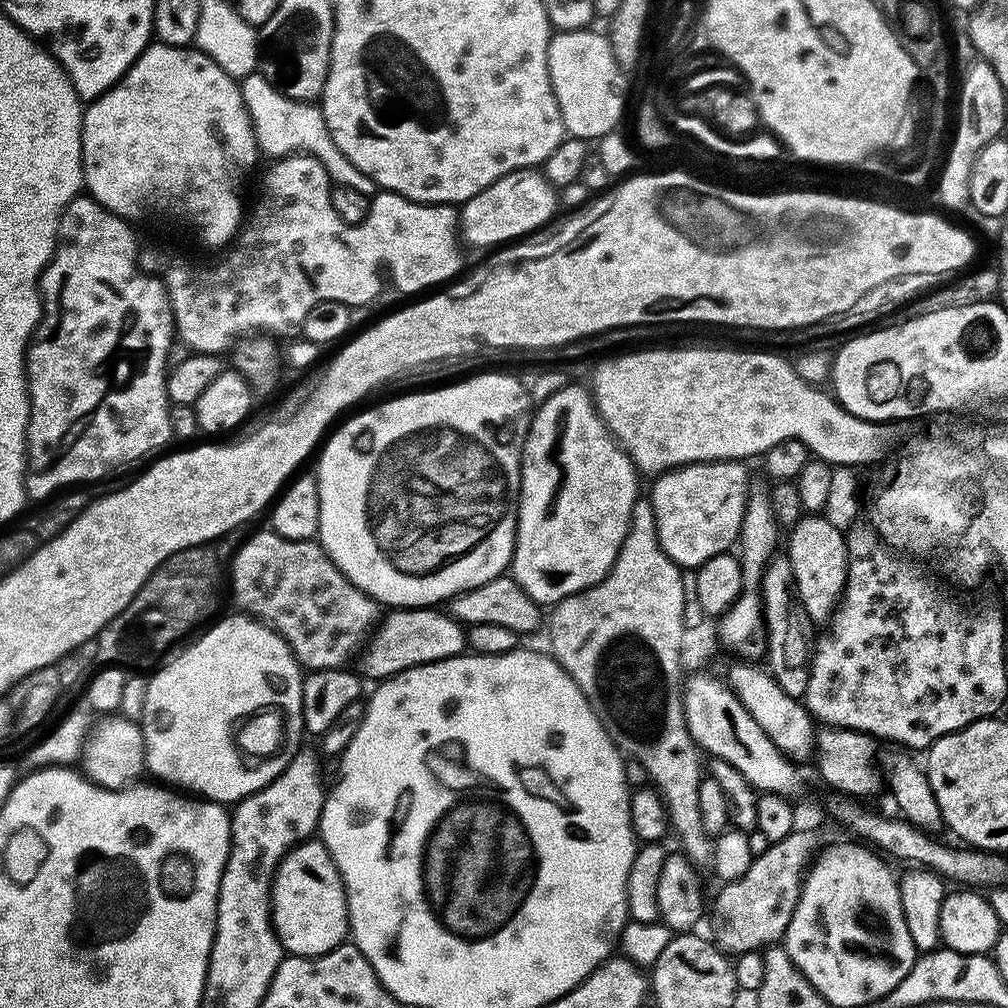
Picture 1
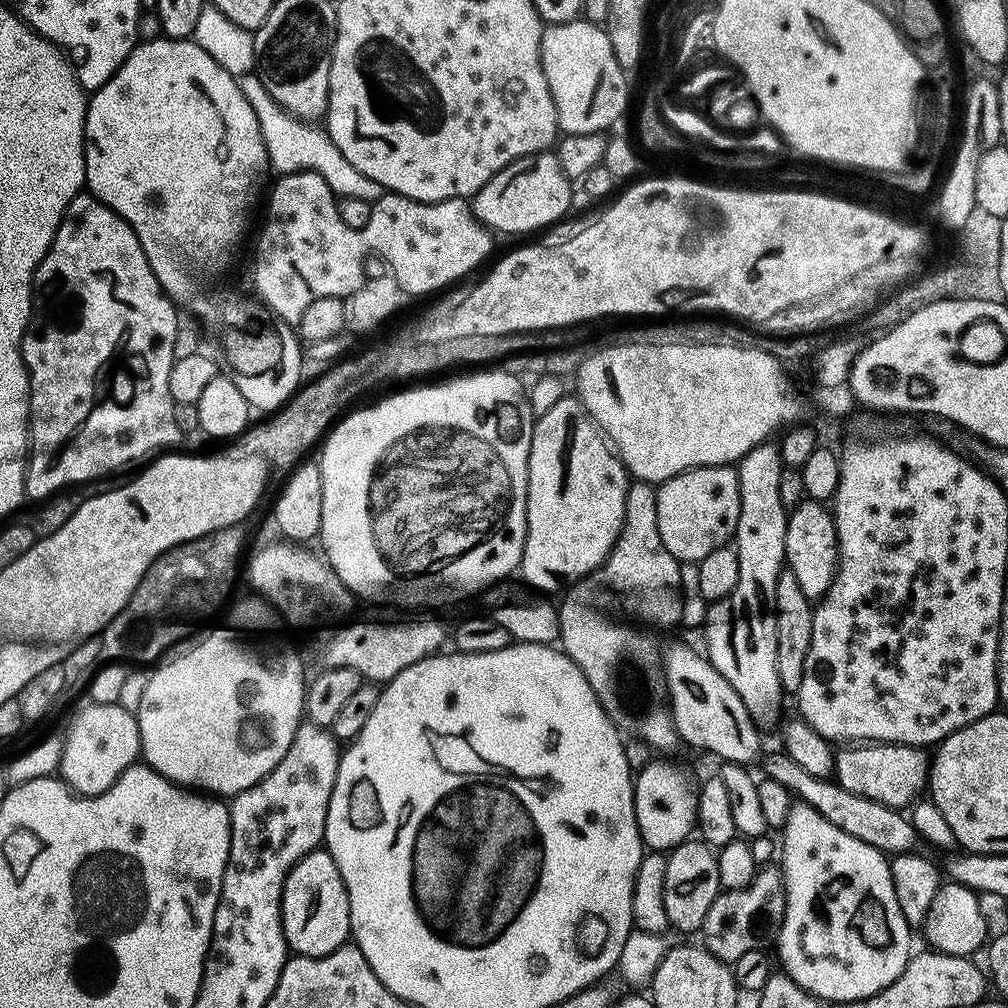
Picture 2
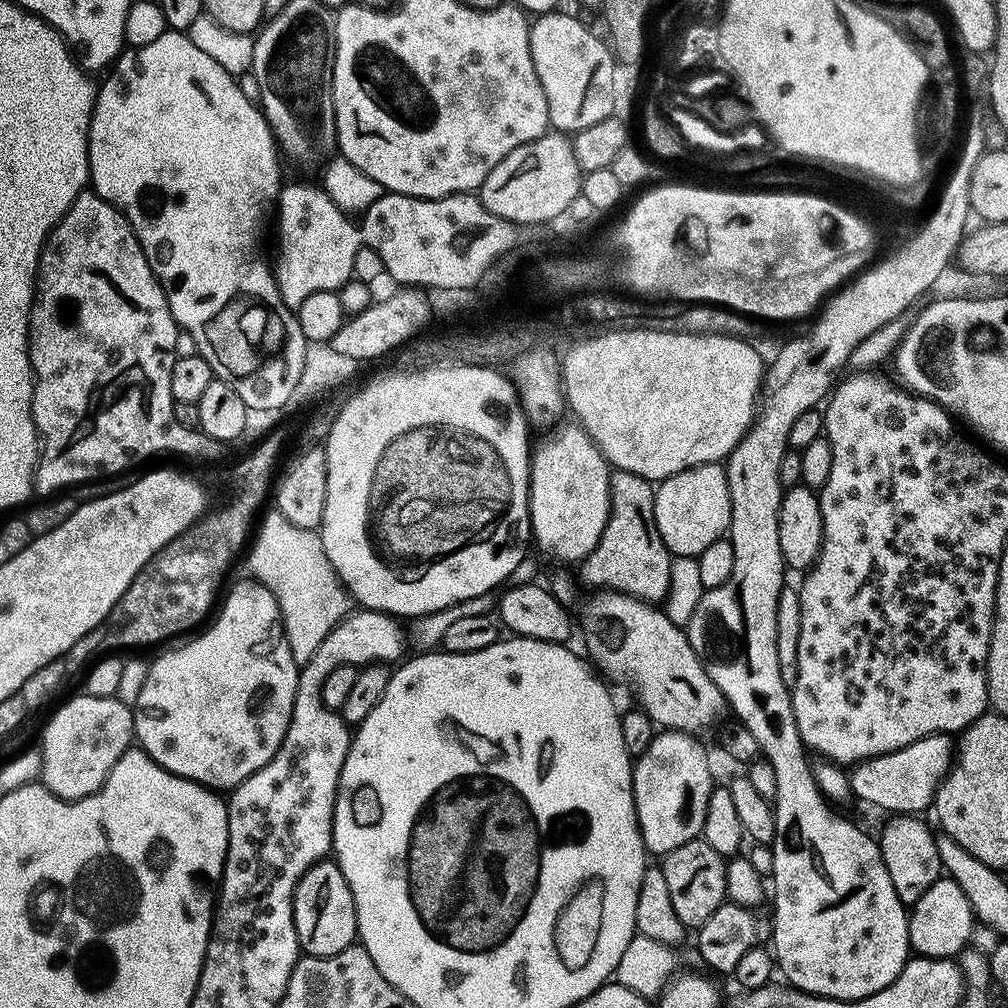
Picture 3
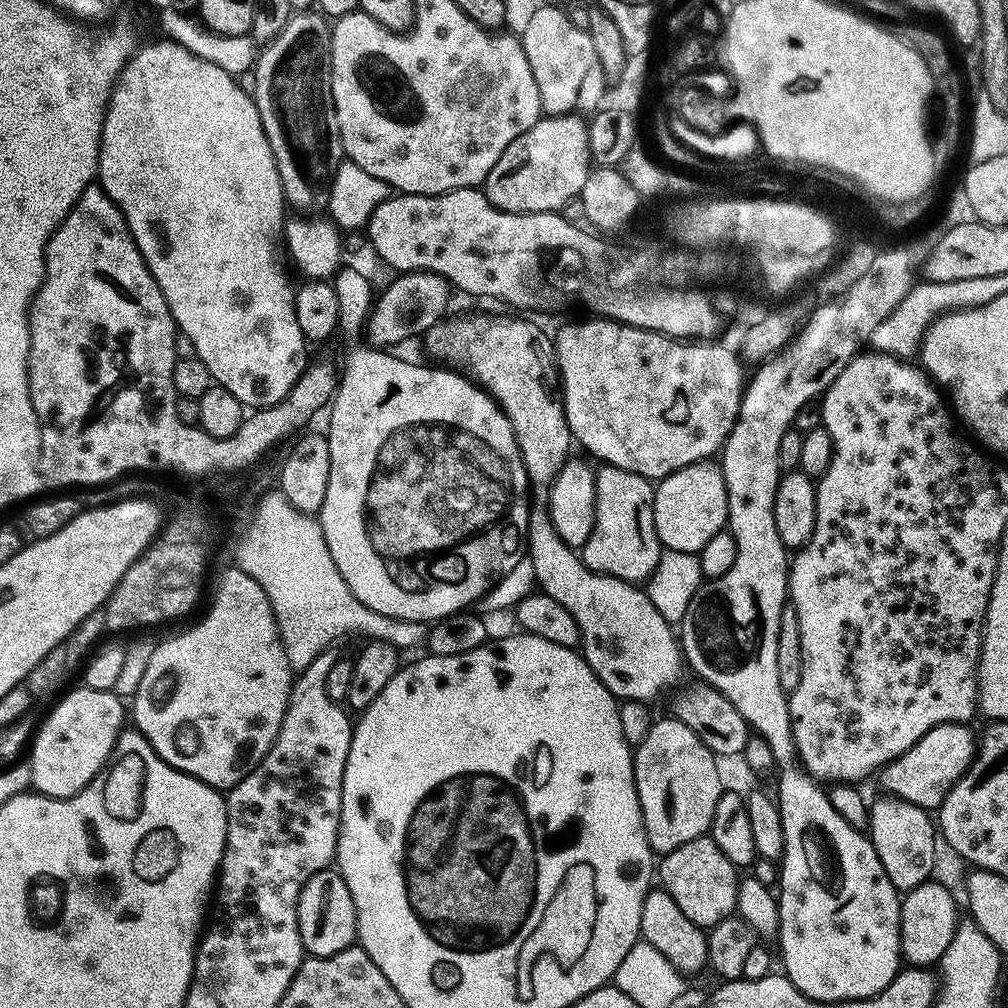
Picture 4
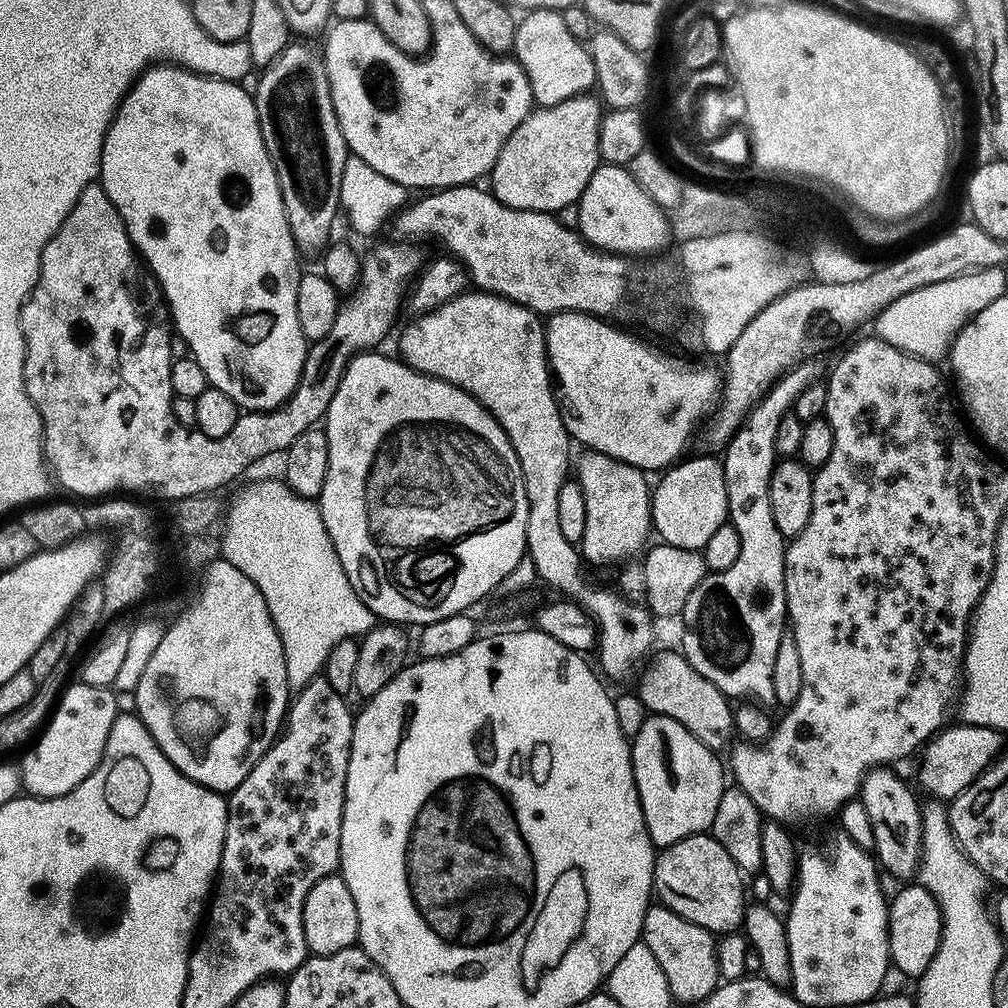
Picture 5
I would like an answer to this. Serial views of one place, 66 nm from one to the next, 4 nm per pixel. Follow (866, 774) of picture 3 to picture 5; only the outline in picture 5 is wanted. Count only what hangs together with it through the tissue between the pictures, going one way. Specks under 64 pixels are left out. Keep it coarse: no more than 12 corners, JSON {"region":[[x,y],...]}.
{"region":[[956,722],[923,745],[921,793],[951,802],[1005,751],[1005,733]]}

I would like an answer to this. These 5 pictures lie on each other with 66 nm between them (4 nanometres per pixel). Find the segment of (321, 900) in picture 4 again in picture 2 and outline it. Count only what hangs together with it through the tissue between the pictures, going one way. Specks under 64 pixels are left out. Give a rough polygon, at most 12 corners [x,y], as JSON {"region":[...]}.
{"region":[[328,851],[306,854],[282,890],[298,956],[349,943],[348,891]]}

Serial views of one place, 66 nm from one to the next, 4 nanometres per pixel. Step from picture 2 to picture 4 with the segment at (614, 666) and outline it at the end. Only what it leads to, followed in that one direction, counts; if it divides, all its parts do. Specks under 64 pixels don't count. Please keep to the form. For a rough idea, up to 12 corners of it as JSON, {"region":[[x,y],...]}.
{"region":[[601,463],[584,565],[639,585],[658,566],[654,484]]}

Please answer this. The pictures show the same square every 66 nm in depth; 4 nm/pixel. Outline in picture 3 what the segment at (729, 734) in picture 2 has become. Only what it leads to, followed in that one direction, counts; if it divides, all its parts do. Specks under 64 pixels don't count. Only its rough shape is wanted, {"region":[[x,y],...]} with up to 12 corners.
{"region":[[637,596],[584,604],[595,667],[661,729],[726,712],[687,631]]}

